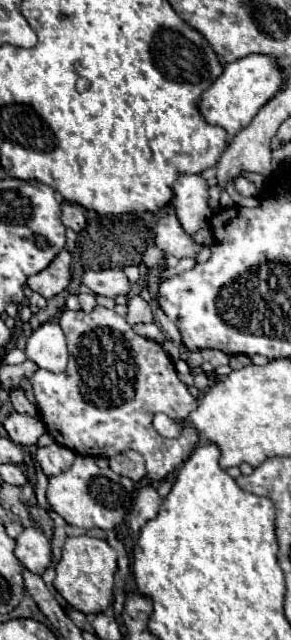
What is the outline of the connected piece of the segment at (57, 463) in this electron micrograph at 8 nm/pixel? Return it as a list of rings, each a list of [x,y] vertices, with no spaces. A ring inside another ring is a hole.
[[[51,443],[47,447],[39,447],[35,457],[37,457],[43,473],[47,477],[53,477],[53,475],[59,475],[59,473],[67,471],[73,465],[75,453],[71,449],[67,449],[67,447],[63,447],[63,445]]]

